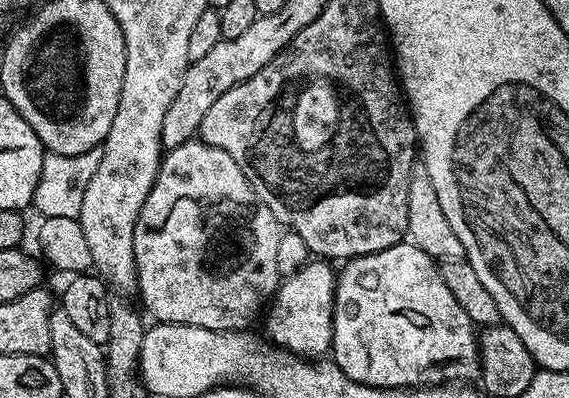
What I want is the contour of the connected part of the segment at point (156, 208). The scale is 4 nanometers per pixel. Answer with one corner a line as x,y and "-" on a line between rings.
194,139
183,143
179,147
168,150
161,162
161,169
157,173
155,183
147,195
141,208
139,219
135,223
135,267
137,268
137,285
141,289
141,301
144,312
157,323
167,325
190,325
191,327
207,327
216,333
232,333
245,331
249,324
257,317
257,312
266,308
267,302
277,292
279,278
275,267
279,239
283,232
282,226
275,219
275,215
255,195
251,183
247,183
247,175
227,155
227,151
219,151
219,147
211,147
207,142

